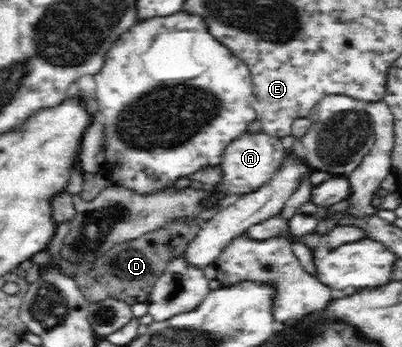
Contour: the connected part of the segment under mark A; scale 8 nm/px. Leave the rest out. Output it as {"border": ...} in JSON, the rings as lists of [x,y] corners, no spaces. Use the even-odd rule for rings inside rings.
{"border":[[[263,133],[242,135],[225,151],[225,159],[222,163],[225,175],[215,191],[223,191],[224,196],[235,192],[241,195],[252,193],[272,181],[280,173],[288,155],[280,138],[270,137]],[[223,183],[227,183],[229,187],[223,186]]]}

